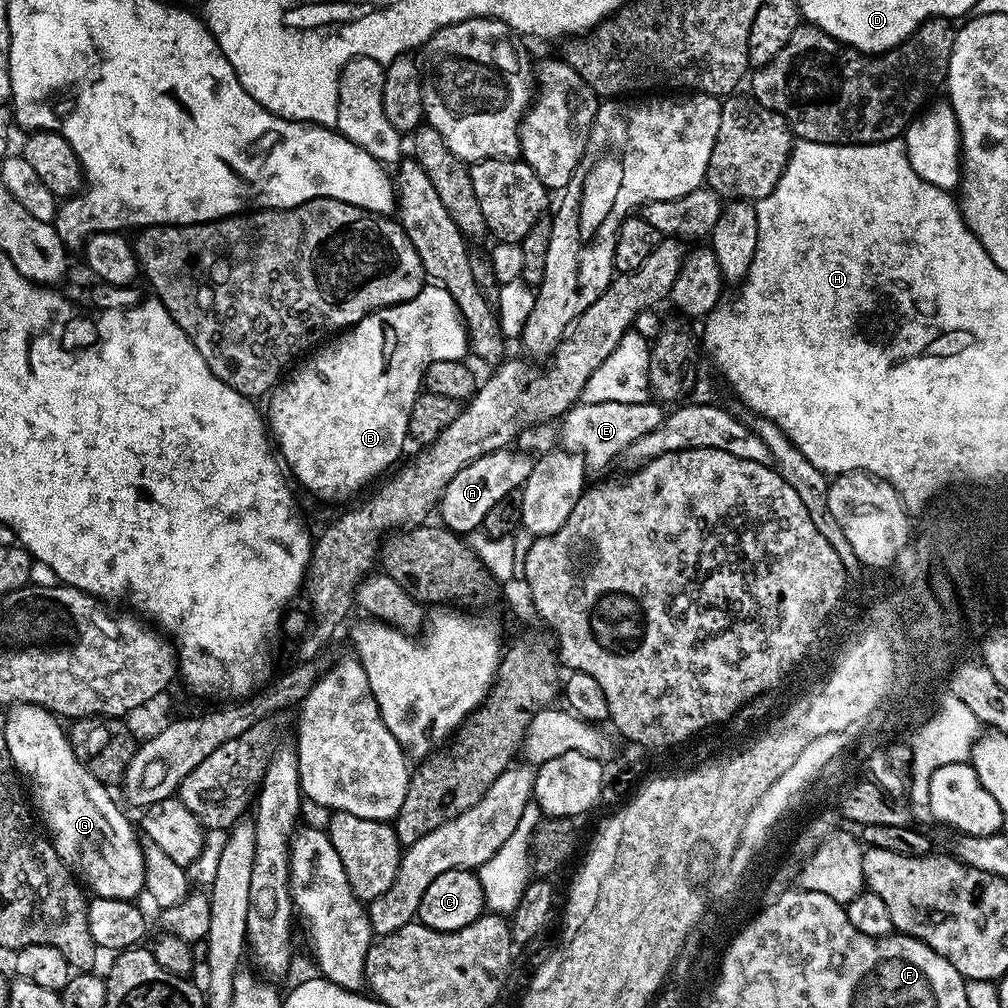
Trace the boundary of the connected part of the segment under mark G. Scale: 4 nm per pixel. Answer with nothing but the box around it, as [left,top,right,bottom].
[2,704,144,901]

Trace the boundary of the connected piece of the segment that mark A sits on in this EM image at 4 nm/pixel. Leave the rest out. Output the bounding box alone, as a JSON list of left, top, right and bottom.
[438,447,534,534]

